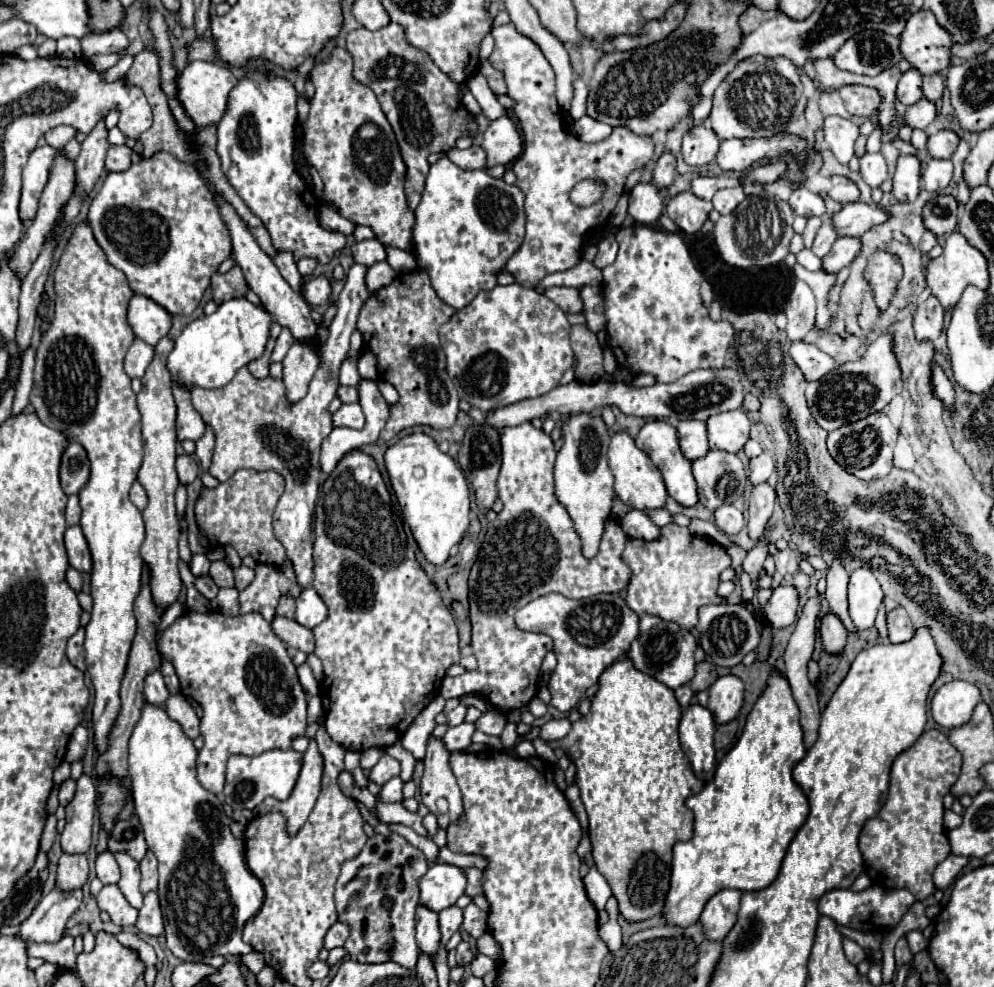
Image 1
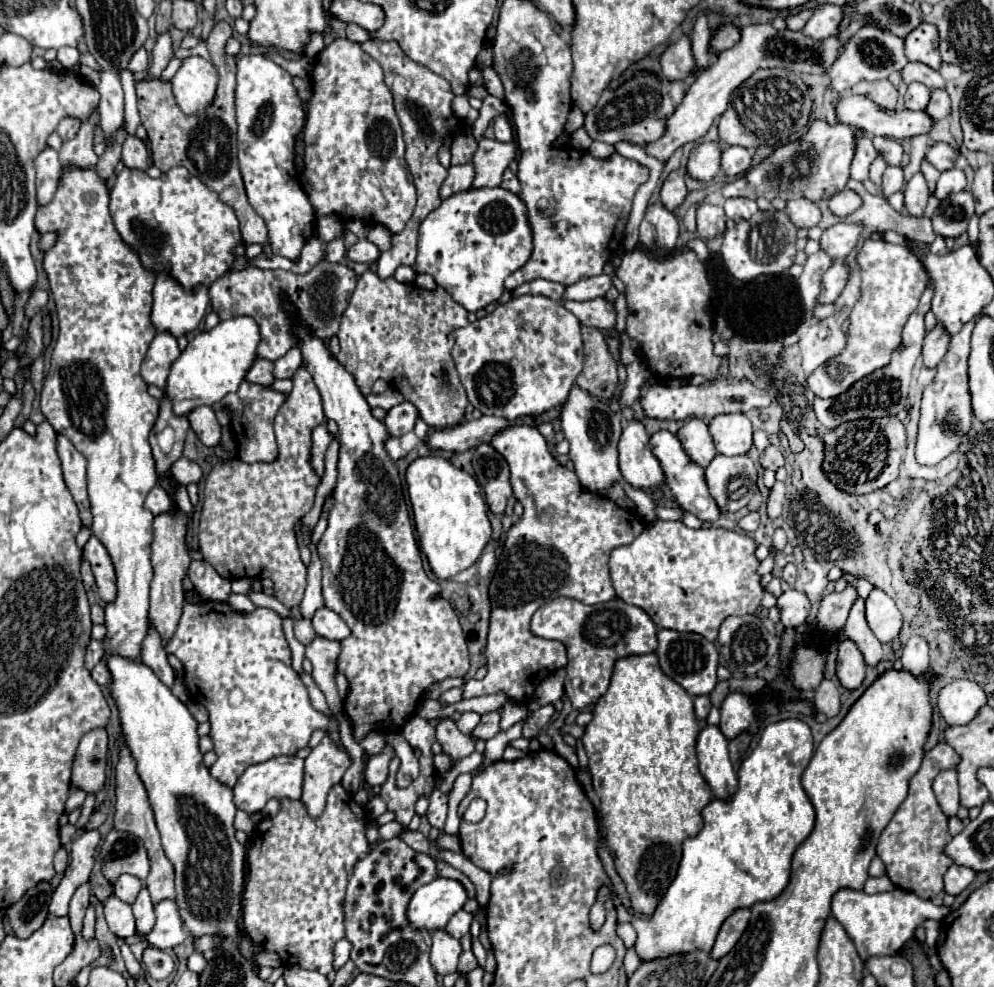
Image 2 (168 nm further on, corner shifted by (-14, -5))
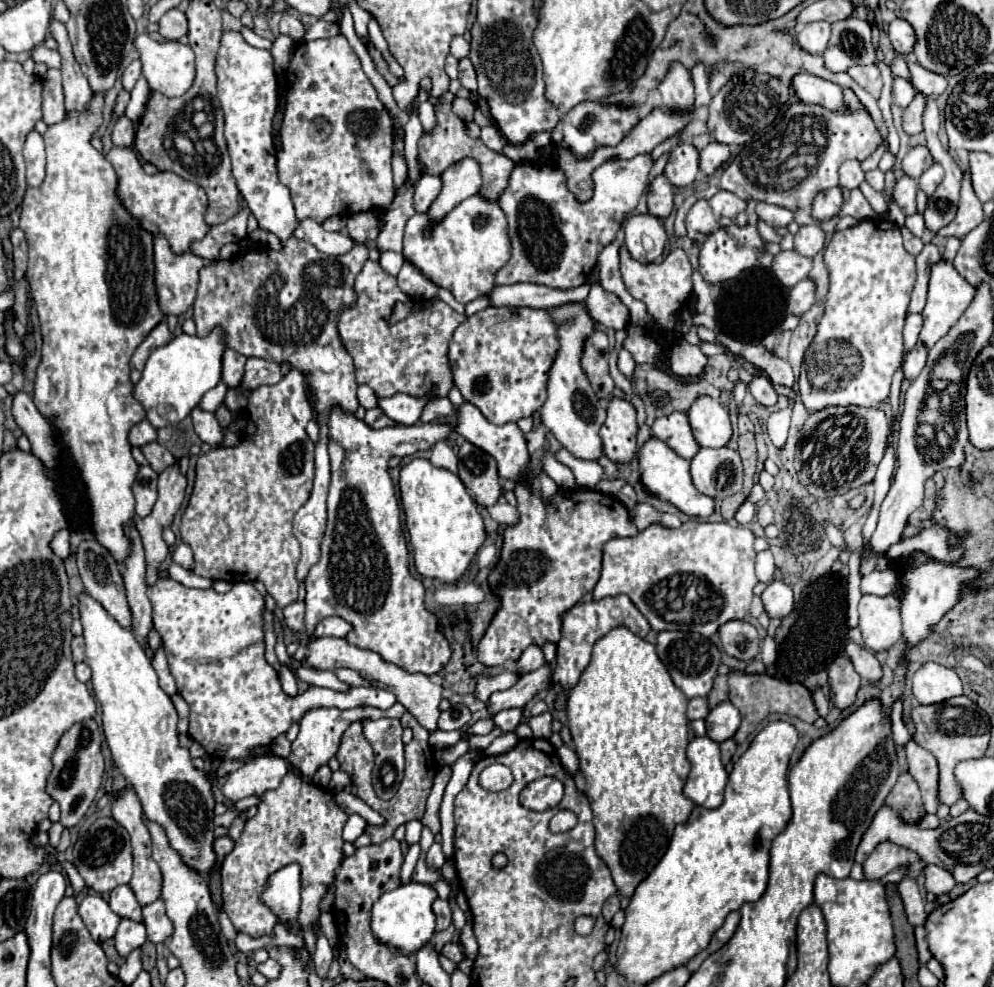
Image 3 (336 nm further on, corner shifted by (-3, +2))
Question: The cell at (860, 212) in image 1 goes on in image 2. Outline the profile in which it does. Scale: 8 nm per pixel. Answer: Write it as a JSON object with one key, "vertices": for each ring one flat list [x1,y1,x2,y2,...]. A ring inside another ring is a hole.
{"vertices":[[838,222,824,230,820,246,822,250,830,252,832,258,846,258,858,244,860,236,864,232,862,224,850,224,850,222]]}

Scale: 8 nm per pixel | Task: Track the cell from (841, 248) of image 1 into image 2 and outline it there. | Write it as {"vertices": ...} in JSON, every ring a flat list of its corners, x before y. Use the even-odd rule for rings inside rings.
{"vertices":[[836,260,826,270,826,274,822,278,822,304,834,302,840,296,842,288,848,282,848,276,850,276,850,266,844,260]]}

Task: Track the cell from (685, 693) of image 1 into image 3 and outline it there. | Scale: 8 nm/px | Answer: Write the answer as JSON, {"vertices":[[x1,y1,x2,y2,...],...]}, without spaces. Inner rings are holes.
{"vertices":[[695,697,695,699,689,699,689,707,687,707,687,719,689,721,695,721,695,719,705,719,709,713,709,705,707,705,707,699,703,697]]}

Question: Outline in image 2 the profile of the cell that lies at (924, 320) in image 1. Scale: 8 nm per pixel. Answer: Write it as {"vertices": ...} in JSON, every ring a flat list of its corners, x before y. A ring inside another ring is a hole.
{"vertices":[[936,324,926,336,924,336,924,346,922,346,922,362,928,368,934,368,940,364,940,360,944,358,946,350,950,344,950,334,946,332,946,328,942,328,942,324]]}

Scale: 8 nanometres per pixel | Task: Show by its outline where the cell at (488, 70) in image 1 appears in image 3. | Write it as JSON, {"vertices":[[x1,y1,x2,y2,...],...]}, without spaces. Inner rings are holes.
{"vertices":[[461,59,459,61,459,83,469,89,469,91,477,91,477,79,475,79,475,69,471,65,469,59]]}

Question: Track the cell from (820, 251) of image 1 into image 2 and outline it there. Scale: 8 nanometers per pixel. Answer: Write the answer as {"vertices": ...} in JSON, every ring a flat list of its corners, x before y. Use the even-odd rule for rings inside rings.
{"vertices":[[820,250,812,256,808,256,806,264,804,264,804,272,798,278,798,288,800,288,800,296,804,302,806,312,812,316,814,310,820,306,820,288,822,288,822,274,824,270,828,270,832,264,832,258]]}

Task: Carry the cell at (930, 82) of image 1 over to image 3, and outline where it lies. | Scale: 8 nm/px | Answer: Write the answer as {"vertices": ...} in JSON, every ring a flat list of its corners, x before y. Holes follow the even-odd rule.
{"vertices":[[915,95,915,99,911,101,911,105,905,109,903,113,903,131,907,135,917,135,923,131,921,125,921,117,923,117,923,105,925,105,925,95]]}

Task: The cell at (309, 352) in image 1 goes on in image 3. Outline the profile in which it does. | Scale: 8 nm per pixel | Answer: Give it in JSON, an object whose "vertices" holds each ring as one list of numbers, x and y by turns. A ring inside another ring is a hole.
{"vertices":[[291,369,279,383,275,385,265,385,265,387,259,387,251,393,249,397,249,405,247,405,247,413,251,417,251,423,257,427,255,435,243,439,239,445,235,447,213,447,209,453,205,455,199,455,197,459,197,479,195,479,195,487,193,487,193,493,191,493,191,499,189,499,189,505,187,509,183,511,183,517,181,517,181,525,179,525,179,533,181,533,181,541,187,543,193,551,193,557,195,557,195,567,191,569,191,573,195,575,201,575,201,577,207,577,207,579,213,579,213,581,227,581,227,583,239,583,239,581,261,581,265,587,267,587,267,593,275,599,277,607,287,607,289,603,293,603,297,599,297,589,299,589,299,581,295,581,295,565,299,563,299,541,295,539,293,535,293,515,299,511,299,507,303,507,311,495,311,489,313,489,313,441,307,437,305,433,305,425,313,419,313,411,311,411,311,405,307,403,307,391,305,387,301,389,301,381,303,381,303,375,301,373,295,373,295,369]]}

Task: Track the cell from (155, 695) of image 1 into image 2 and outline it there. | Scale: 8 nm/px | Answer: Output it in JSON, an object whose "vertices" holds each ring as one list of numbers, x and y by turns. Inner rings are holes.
{"vertices":[[148,628,148,636,142,644,142,662,152,668,152,672,162,680,162,684,166,684,168,688,174,686,174,680,176,680,174,670,166,662,164,646,160,642,160,636,154,632,154,628]]}

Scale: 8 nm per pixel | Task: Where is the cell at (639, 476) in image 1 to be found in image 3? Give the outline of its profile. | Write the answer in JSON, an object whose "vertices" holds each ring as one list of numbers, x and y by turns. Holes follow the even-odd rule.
{"vertices":[[613,397,607,407,607,421,601,427,603,453,615,463,631,463,637,451,635,407,627,399]]}

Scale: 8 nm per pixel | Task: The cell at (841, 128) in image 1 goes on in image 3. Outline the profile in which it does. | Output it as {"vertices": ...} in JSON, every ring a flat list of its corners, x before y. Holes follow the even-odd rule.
{"vertices":[[845,161,839,167,839,187,841,189,857,189,863,183,863,169,859,161]]}

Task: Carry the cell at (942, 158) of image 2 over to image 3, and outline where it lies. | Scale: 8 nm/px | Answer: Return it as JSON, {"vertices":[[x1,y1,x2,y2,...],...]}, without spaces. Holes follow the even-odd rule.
{"vertices":[[913,147,909,149,909,153,903,157,901,161,901,169,907,177,913,177,913,179,919,179,919,175,933,165,933,157,929,153,927,147]]}

